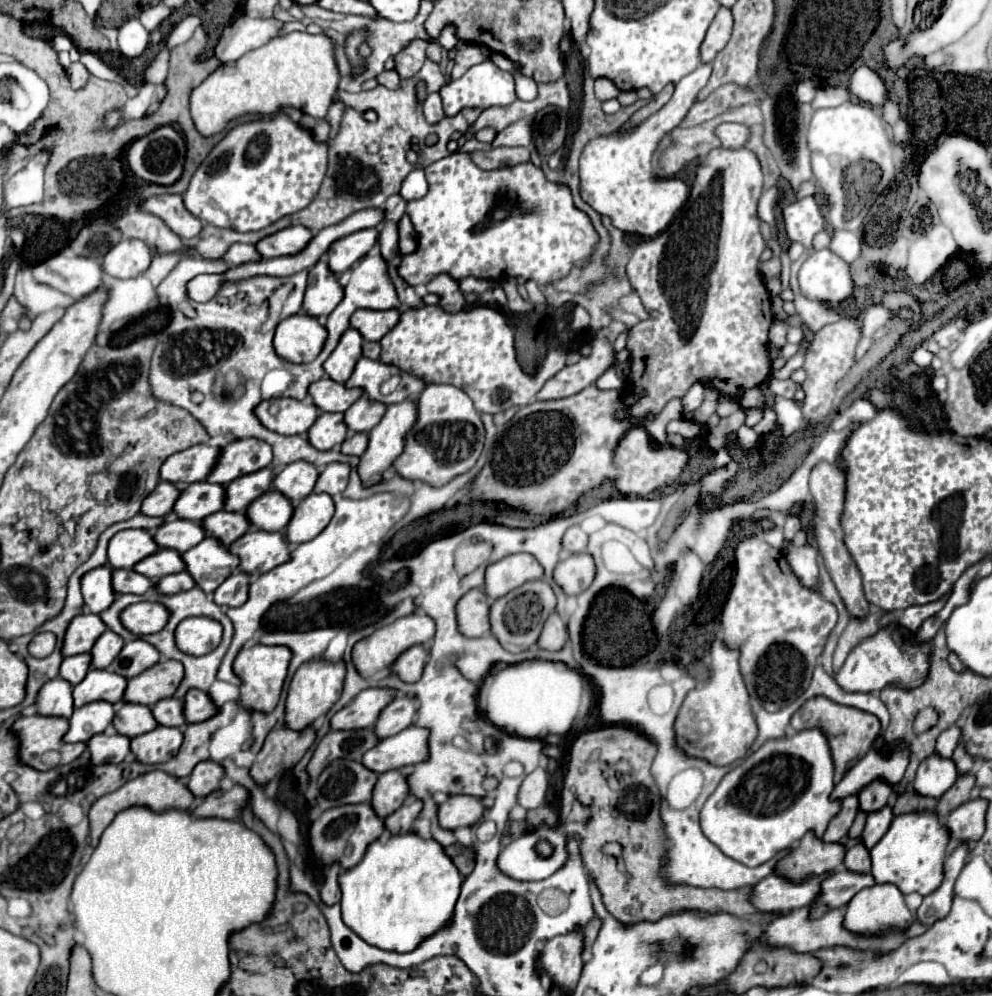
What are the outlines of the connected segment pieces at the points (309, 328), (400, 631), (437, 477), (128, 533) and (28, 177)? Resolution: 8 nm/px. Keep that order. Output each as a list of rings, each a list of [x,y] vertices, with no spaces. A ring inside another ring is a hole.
[[[297,313],[283,319],[275,331],[275,351],[291,363],[311,363],[327,341],[327,329],[317,317]]]
[[[411,613],[407,617],[397,619],[395,623],[377,629],[371,637],[361,639],[359,643],[355,643],[353,647],[353,663],[357,667],[357,671],[361,673],[361,677],[369,679],[385,669],[389,669],[397,657],[407,651],[413,645],[421,645],[421,643],[429,643],[435,637],[435,621],[431,621],[431,617],[427,617],[425,613]]]
[[[429,385],[417,397],[417,405],[417,423],[407,435],[405,451],[395,461],[393,469],[405,479],[441,487],[457,475],[463,475],[475,467],[483,451],[485,427],[481,423],[481,415],[473,407],[473,401],[467,397],[467,393],[453,385]]]
[[[125,529],[109,543],[109,563],[115,569],[131,569],[155,551],[159,551],[159,545],[147,529]]]
[[[47,151],[35,153],[29,163],[17,171],[9,181],[5,183],[5,201],[3,211],[11,211],[13,207],[21,205],[33,205],[43,199],[43,173],[49,161]]]

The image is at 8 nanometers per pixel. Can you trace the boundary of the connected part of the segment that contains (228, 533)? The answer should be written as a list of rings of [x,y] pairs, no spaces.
[[[219,511],[203,519],[203,527],[209,535],[217,537],[225,545],[231,545],[241,535],[245,535],[251,527],[251,521],[245,513],[231,513],[231,511]]]

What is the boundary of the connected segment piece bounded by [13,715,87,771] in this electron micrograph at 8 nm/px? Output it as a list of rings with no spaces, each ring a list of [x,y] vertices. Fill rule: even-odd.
[[[33,715],[17,719],[13,731],[21,741],[21,761],[39,771],[47,771],[47,765],[41,759],[47,751],[57,751],[61,755],[59,765],[75,761],[87,749],[87,745],[63,743],[63,735],[67,733],[67,729],[69,721],[63,717]]]

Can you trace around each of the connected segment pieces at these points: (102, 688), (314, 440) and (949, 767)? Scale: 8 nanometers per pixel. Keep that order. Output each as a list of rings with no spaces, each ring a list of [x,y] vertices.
[[[91,669],[87,673],[87,677],[73,689],[75,707],[93,703],[99,699],[109,701],[109,703],[121,703],[125,689],[127,689],[125,677],[121,677],[109,669]]]
[[[321,413],[315,425],[309,429],[309,441],[315,449],[329,451],[347,439],[347,431],[343,413]]]
[[[933,753],[931,757],[927,757],[927,761],[923,761],[923,765],[919,765],[913,789],[919,795],[937,799],[955,783],[957,777],[959,777],[959,773],[957,773],[955,761]]]

